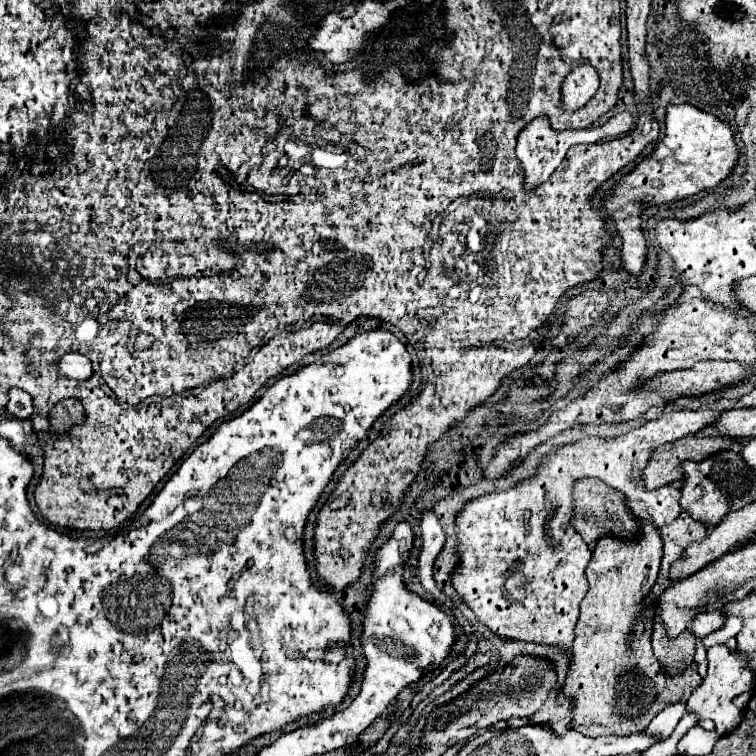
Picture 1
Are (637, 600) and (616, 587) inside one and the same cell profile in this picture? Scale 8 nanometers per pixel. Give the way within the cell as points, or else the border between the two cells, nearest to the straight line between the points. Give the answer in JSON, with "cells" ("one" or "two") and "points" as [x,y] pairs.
{"cells":"one","points":[[630,588]]}

